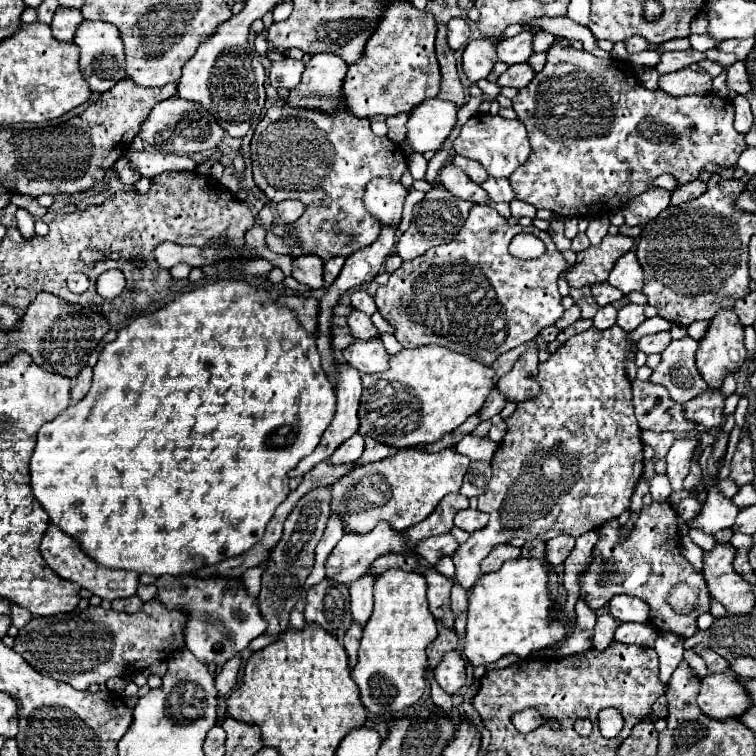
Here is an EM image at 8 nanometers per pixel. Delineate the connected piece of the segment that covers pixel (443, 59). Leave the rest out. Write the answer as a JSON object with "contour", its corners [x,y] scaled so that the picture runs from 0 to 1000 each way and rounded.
{"contour":[[[582,30],[579,33],[579,46],[577,46],[577,73],[579,73],[579,83],[582,83],[582,94],[585,94],[585,110],[582,110],[582,131],[598,134],[606,142],[616,136],[614,128],[614,115],[608,110],[606,102],[606,91],[603,91],[603,78],[601,78],[601,67],[593,62],[590,54],[590,33]]]}

